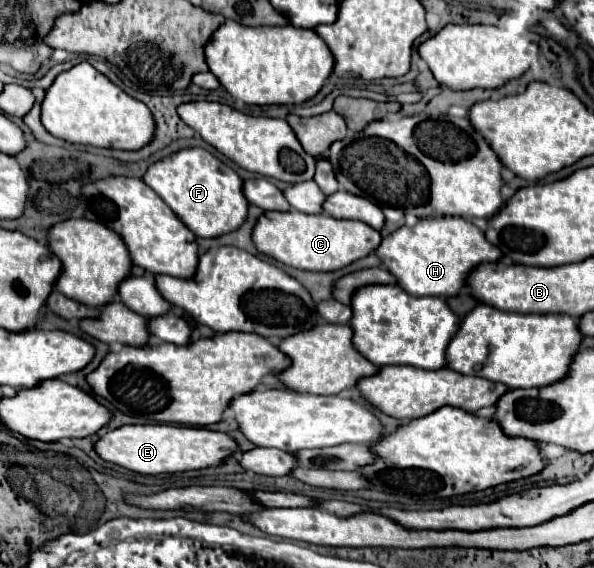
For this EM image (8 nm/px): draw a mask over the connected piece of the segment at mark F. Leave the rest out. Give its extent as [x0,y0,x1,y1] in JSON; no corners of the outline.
[142,147,248,237]

